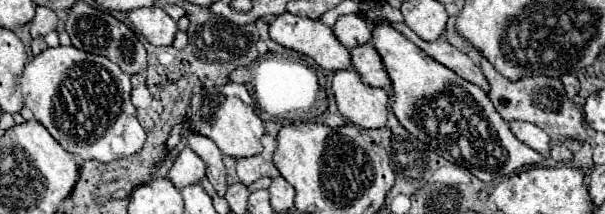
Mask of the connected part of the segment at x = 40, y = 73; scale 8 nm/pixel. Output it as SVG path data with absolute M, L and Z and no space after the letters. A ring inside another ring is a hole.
M56 46L46 48L32 62L26 64L22 78L22 96L24 106L34 112L34 118L44 124L44 128L52 134L52 138L68 152L82 156L84 160L100 160L112 162L118 158L126 158L138 154L146 140L146 132L136 120L136 108L130 102L130 76L120 70L114 62L104 56L96 56L74 46Z

